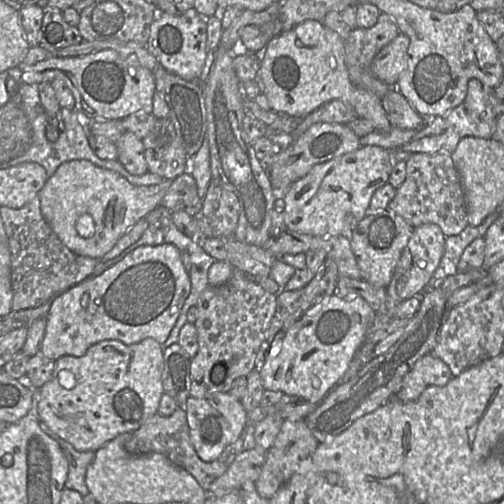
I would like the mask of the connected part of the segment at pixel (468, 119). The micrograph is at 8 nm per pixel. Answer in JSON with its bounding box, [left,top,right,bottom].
[398,79,498,153]

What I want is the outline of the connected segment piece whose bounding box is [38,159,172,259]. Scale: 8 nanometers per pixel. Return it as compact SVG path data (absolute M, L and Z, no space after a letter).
M71 160L62 163L38 192L42 216L72 252L91 258L101 259L138 220L160 205L172 180L164 179L152 186L136 186L116 171L96 166L88 160Z

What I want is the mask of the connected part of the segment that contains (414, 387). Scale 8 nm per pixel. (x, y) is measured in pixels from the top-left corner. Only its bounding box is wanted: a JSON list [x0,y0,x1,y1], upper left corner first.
[395,351,452,402]

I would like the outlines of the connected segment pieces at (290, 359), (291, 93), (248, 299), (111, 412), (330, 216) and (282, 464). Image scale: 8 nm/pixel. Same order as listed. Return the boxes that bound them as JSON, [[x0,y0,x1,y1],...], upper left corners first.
[[260,297,376,404],[259,20,392,132],[190,268,277,398],[39,338,164,451],[284,145,395,237],[254,420,319,500]]

